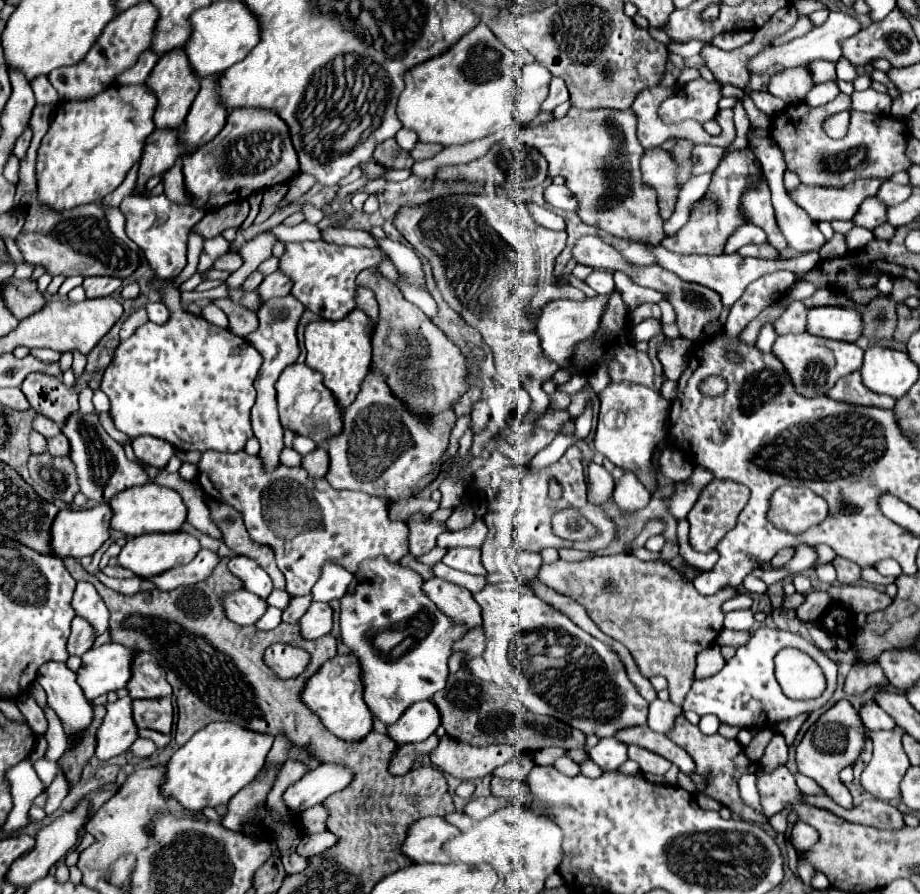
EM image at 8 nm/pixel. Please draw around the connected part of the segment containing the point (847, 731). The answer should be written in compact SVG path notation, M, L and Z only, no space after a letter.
M839 700L833 708L829 708L803 736L801 744L797 746L797 766L799 772L817 780L829 798L833 798L843 808L853 808L853 798L847 786L839 780L839 770L845 766L853 766L859 760L863 750L863 724L857 710L851 706L849 700Z

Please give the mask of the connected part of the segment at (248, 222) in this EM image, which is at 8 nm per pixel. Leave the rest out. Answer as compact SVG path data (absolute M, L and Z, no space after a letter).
M264 191L254 192L247 198L247 201L250 205L250 212L246 220L241 225L243 229L247 229L253 224L257 214L259 213L259 207L263 199L263 193Z

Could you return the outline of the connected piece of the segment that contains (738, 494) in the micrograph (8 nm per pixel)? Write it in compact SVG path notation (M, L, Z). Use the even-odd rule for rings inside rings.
M713 480L709 482L697 502L693 504L691 512L689 512L689 544L693 550L697 552L711 552L717 548L717 544L721 542L721 538L735 528L737 524L737 516L741 514L741 510L745 508L750 498L750 490L747 486L741 486L737 482L729 482L729 480Z

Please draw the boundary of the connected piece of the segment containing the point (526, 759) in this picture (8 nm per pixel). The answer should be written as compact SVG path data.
M517 754L515 756L515 760L511 760L511 762L505 762L503 766L499 766L499 768L495 768L495 776L499 776L499 778L507 778L507 780L521 780L521 782L525 782L525 778L527 778L527 774L529 774L529 770L535 766L535 762L533 762L533 758L531 756L527 756L527 754Z

